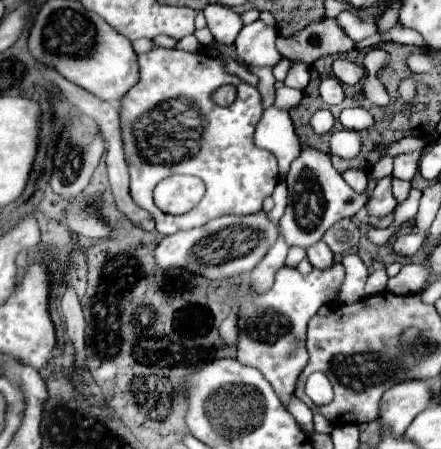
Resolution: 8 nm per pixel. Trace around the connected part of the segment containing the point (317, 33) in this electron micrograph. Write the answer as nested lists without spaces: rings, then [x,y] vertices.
[[[324,18],[322,22],[310,24],[296,36],[278,38],[276,46],[284,58],[312,64],[326,54],[352,50],[356,42],[346,36],[344,28],[336,22],[336,18]]]

